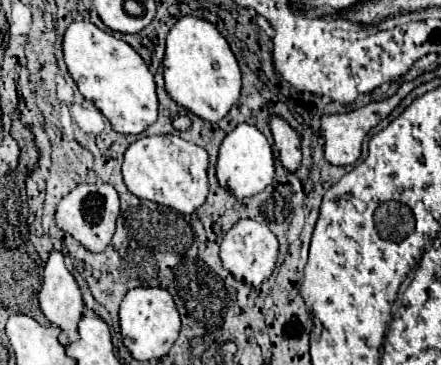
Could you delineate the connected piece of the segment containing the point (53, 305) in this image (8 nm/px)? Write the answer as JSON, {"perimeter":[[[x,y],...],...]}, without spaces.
{"perimeter":[[[53,251],[49,255],[49,261],[45,265],[45,273],[43,273],[43,285],[41,285],[41,291],[39,291],[39,305],[41,305],[41,311],[43,315],[61,329],[61,335],[59,335],[59,341],[61,345],[69,345],[73,341],[77,341],[79,337],[79,331],[77,331],[77,323],[85,311],[85,303],[83,303],[83,297],[81,297],[81,289],[75,281],[75,277],[67,271],[65,267],[65,261],[63,261],[63,253],[59,251]]]}

